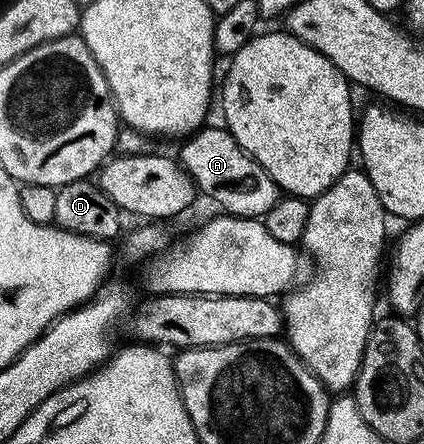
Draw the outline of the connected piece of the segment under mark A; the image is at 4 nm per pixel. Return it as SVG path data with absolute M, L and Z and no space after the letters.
M221 125L199 128L185 139L182 146L180 164L190 173L195 187L202 190L227 214L234 214L238 218L261 219L276 204L280 191L264 172L264 168L251 154L246 154L244 148L231 136L229 130Z

